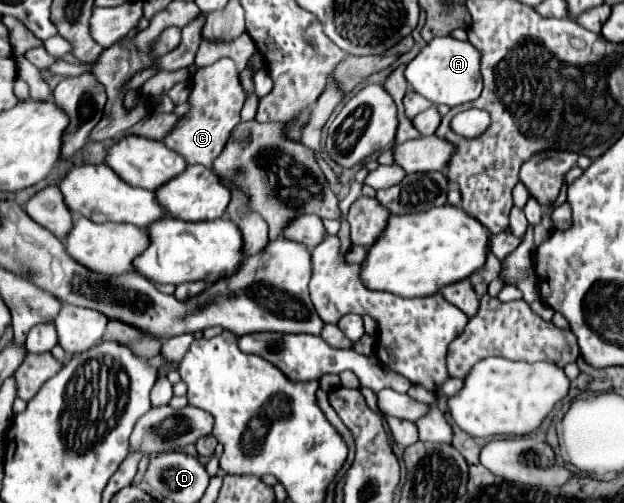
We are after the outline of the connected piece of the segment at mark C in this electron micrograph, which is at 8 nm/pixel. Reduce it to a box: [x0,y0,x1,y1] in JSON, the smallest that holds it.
[163,58,243,170]

